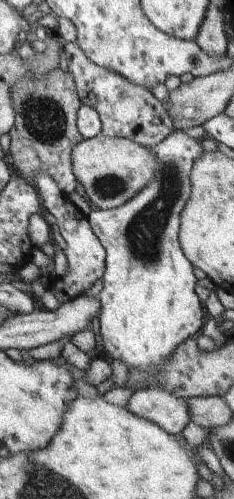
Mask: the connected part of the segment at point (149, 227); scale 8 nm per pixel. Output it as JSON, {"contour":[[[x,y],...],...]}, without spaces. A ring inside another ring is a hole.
{"contour":[[[175,128],[161,143],[149,148],[156,157],[154,178],[122,206],[88,215],[91,229],[106,249],[103,289],[96,292],[101,304],[98,315],[101,344],[107,355],[123,360],[129,368],[149,371],[158,368],[182,341],[196,337],[204,327],[203,305],[195,292],[198,280],[178,238],[181,212],[192,192],[190,173],[194,161],[205,153],[201,140]]]}

